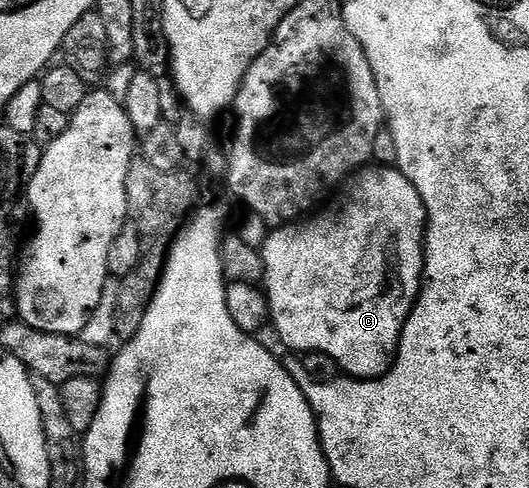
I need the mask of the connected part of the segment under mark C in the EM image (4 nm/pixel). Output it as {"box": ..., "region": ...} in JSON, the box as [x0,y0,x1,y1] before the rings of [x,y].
{"box":[263,167,427,379],"region":[[[365,167],[352,174],[344,182],[340,192],[320,211],[314,212],[304,219],[298,219],[290,224],[274,228],[268,234],[263,246],[263,256],[265,258],[263,289],[268,296],[272,328],[277,328],[277,333],[281,336],[282,343],[289,348],[289,351],[297,355],[306,355],[308,353],[329,355],[353,379],[376,379],[385,376],[386,371],[393,366],[393,359],[397,355],[397,348],[401,342],[403,327],[415,307],[417,298],[421,295],[421,279],[425,275],[426,224],[427,218],[423,199],[419,195],[417,188],[401,174],[400,169],[396,167]]]}

